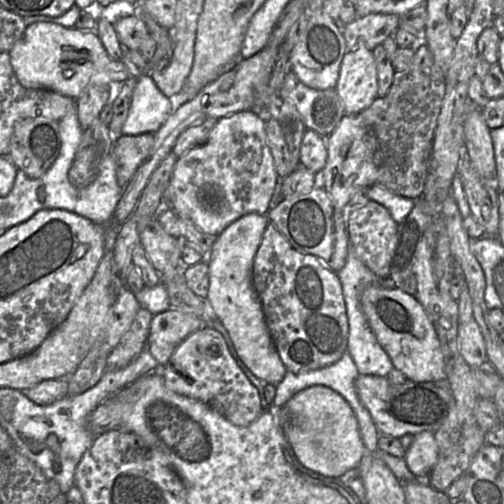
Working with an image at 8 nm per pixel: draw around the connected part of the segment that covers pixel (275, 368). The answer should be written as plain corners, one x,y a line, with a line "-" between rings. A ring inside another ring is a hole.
248,213
233,221
216,237
206,257
209,269
206,300
212,315
228,331
242,362
258,379
276,386
284,378
287,368
277,353
252,282
254,257
268,223
267,214

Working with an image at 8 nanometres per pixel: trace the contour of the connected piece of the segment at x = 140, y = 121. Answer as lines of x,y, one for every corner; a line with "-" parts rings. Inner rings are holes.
148,74
137,77
127,118
122,127
125,136
156,133
172,114
172,105

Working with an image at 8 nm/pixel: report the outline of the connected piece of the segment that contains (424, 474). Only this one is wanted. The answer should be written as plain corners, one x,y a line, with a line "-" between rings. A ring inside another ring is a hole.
423,431
414,435
414,441
406,450
404,460
416,478
428,478
438,461
439,448
435,432

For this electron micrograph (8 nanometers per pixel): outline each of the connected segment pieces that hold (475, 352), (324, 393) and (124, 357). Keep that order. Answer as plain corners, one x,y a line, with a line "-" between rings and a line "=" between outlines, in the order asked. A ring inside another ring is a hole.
474,318
458,325
459,351
470,367
479,366
487,360
485,341
=
313,385
301,390
300,392
296,393
292,398
290,398
280,409
277,410
277,415
279,419
279,425
283,431
283,435
288,445
290,446
292,452
296,456
297,460
300,462
300,464
323,476
338,478
341,475
343,475
346,471
357,468
362,456
366,453
365,446
360,436
358,422
353,410
351,409
347,401
340,394
338,394
337,392
333,391
332,389
326,386
=
146,308
138,310
129,330
109,354
106,371
121,369
139,356
146,345
152,318
153,315

